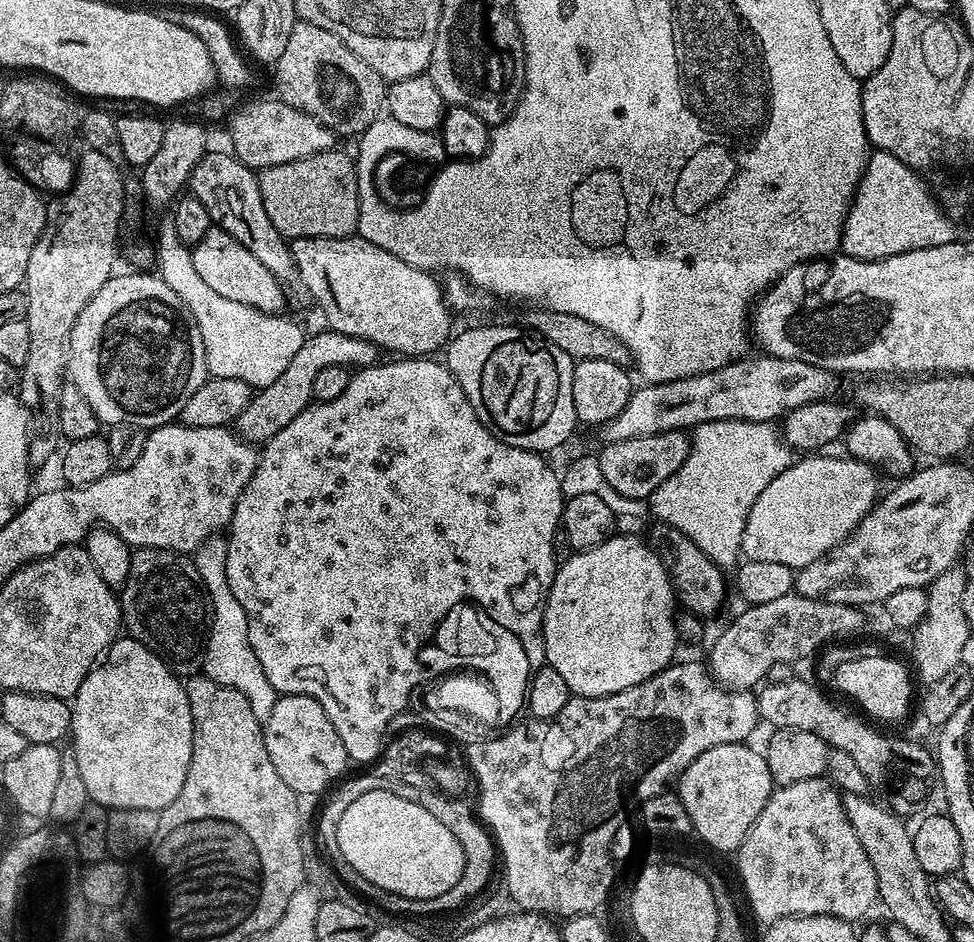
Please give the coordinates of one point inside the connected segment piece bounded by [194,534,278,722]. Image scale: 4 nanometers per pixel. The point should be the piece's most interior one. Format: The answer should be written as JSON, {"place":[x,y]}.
{"place":[228,658]}

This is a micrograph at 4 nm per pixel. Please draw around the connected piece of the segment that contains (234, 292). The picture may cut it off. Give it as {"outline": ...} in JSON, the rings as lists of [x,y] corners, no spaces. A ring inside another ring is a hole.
{"outline":[[[214,226],[210,229],[194,245],[191,254],[194,270],[198,270],[202,282],[206,282],[206,286],[211,286],[217,294],[222,294],[222,298],[231,298],[234,302],[242,302],[242,306],[254,306],[254,310],[263,312],[280,314],[285,311],[286,297],[274,274],[270,274],[270,270],[266,270],[266,266],[262,266],[262,262],[258,262],[246,246],[242,246],[242,242],[230,238],[230,234],[221,228]]]}

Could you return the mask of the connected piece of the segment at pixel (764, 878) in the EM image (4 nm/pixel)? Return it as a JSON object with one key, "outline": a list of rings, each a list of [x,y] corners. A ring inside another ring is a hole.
{"outline":[[[824,776],[777,787],[740,843],[736,858],[748,904],[764,926],[787,916],[833,916],[857,922],[878,900],[878,878],[874,866],[870,866],[870,858],[866,858],[858,834],[854,834],[854,826],[850,826],[850,818],[846,818],[843,795]]]}

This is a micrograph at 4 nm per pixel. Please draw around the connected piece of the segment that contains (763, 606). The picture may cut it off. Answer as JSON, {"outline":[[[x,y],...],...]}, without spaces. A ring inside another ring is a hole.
{"outline":[[[793,592],[790,595],[745,607],[729,625],[726,624],[720,636],[711,641],[712,653],[706,659],[706,667],[712,673],[712,679],[730,692],[742,692],[757,687],[767,677],[770,666],[778,662],[796,664],[798,660],[813,656],[821,646],[831,643],[834,639],[844,638],[846,634],[858,631],[864,624],[863,609],[851,604],[826,602],[820,599],[810,599]]]}

